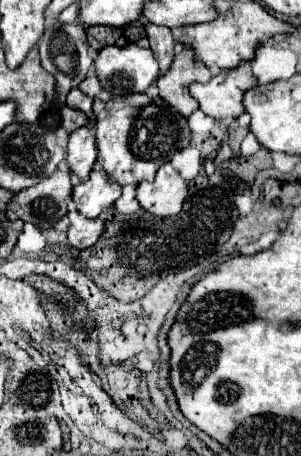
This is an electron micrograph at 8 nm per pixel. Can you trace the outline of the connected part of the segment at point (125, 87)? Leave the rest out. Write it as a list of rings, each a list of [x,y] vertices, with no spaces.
[[[106,46],[94,58],[94,72],[100,86],[118,96],[148,90],[158,78],[158,64],[150,48]]]

